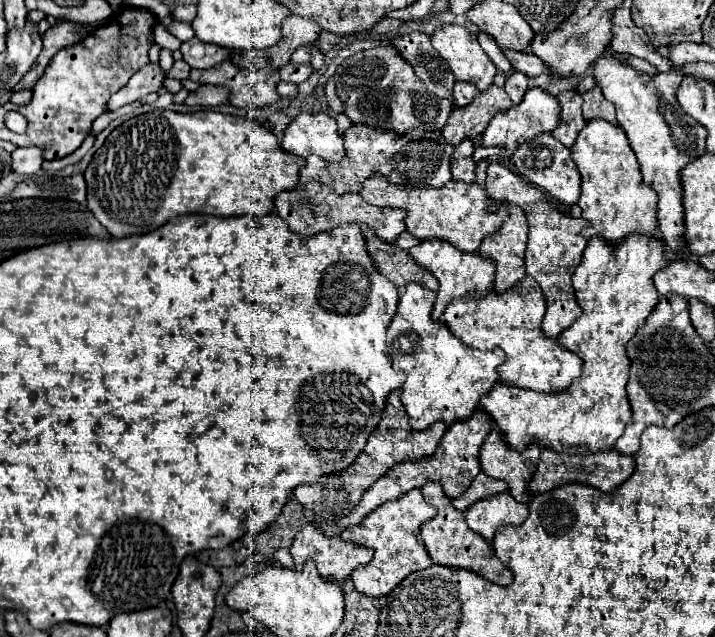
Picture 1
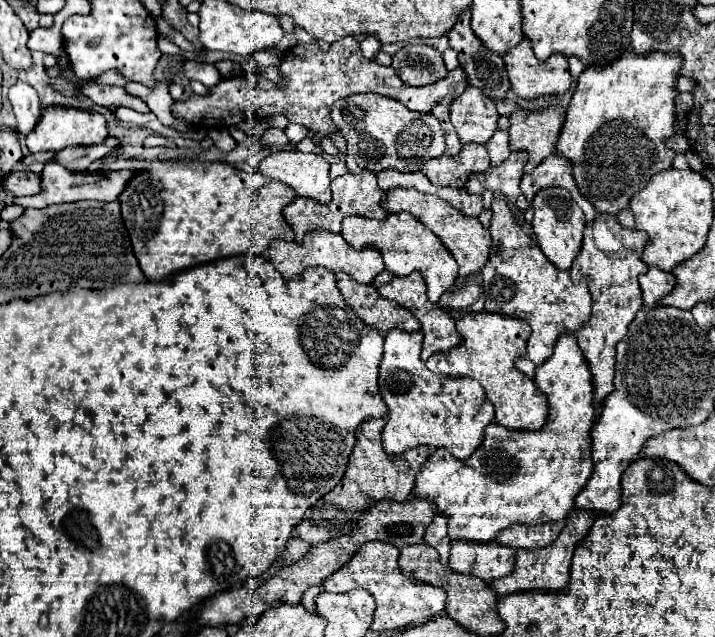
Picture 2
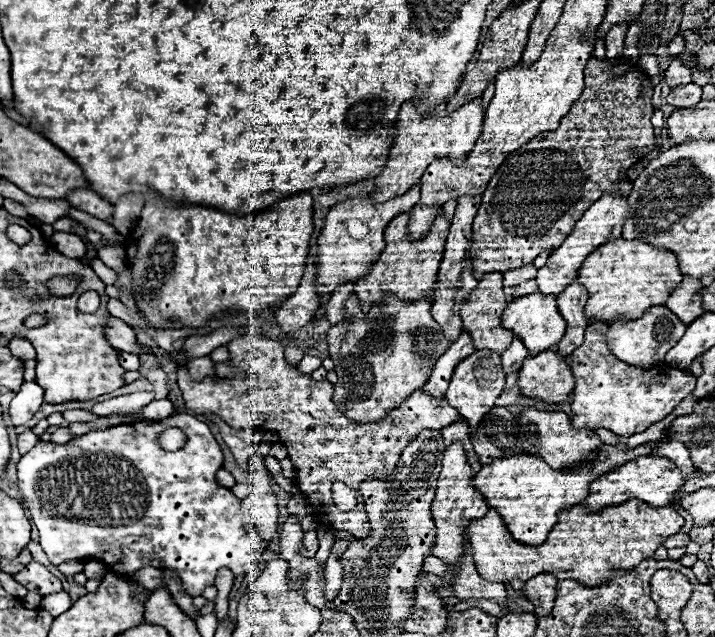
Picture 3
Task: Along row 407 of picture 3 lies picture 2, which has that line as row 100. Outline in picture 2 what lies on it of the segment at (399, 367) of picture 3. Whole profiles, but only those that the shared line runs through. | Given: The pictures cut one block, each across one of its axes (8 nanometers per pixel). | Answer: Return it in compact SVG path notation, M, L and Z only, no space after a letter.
M352 94L334 102L330 114L346 138L346 166L354 174L362 168L372 172L416 172L426 160L446 150L444 134L434 114L408 110L402 102L382 94Z

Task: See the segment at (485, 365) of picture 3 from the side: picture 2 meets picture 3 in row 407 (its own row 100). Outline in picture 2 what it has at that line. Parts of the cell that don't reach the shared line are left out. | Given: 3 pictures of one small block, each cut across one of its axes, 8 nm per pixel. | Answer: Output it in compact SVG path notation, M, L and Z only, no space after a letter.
M466 88L466 92L450 102L450 118L462 144L486 144L496 130L496 104L480 90Z

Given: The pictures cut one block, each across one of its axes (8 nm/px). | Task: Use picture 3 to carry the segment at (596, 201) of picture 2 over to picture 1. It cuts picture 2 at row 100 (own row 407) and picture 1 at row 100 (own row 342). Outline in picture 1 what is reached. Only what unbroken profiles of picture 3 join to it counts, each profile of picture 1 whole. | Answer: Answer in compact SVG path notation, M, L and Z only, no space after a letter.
M590 88L586 92L582 90L576 90L580 96L582 96L582 116L586 122L590 120L596 120L596 118L602 118L606 122L612 122L618 126L618 120L616 120L616 114L614 114L614 106L604 98L602 90L600 88Z

